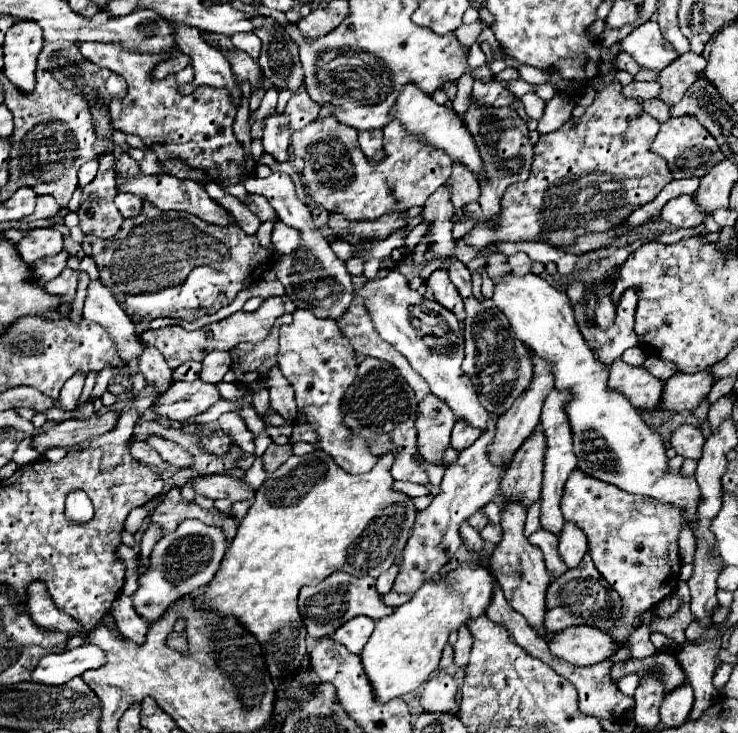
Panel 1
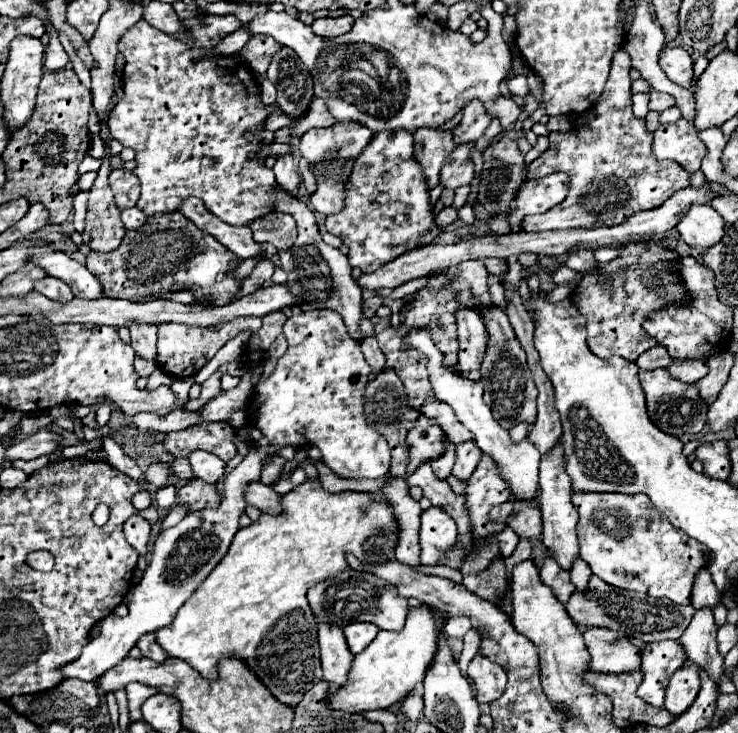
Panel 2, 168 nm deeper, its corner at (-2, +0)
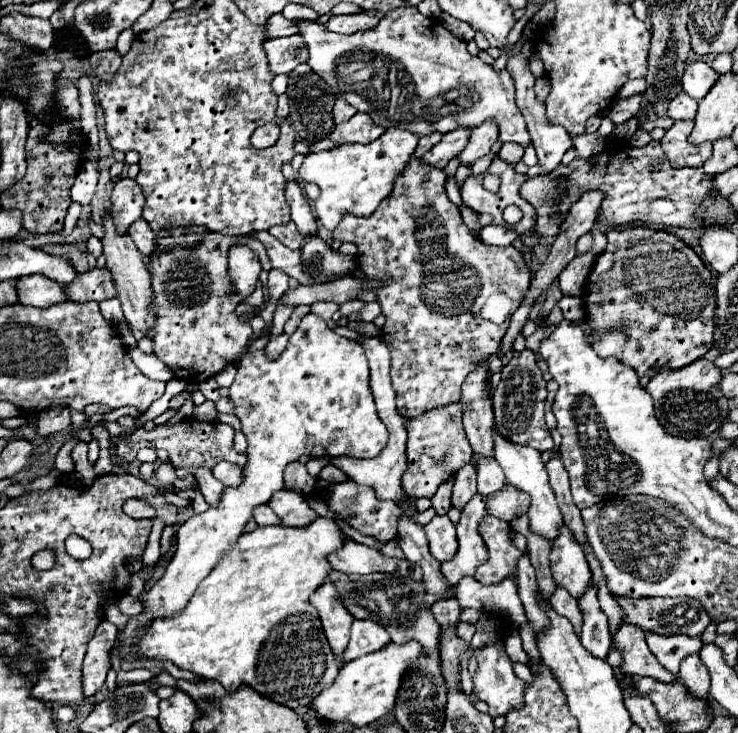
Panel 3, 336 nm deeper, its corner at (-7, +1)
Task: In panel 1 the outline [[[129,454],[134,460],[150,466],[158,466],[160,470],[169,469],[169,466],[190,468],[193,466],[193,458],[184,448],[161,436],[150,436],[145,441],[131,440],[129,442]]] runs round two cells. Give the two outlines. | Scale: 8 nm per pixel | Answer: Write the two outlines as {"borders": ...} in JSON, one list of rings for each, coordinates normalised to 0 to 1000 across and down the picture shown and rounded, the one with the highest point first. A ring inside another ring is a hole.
{"borders":[[[[210,593],[201,596],[196,602],[199,607],[206,608],[206,613],[211,613],[213,619],[217,619],[225,632],[237,637],[237,641],[262,636],[260,621],[241,606]]],[[[178,600],[175,603],[175,619],[182,628],[192,633],[214,636],[217,641],[229,640],[229,632],[225,632],[217,619],[213,619],[211,613],[206,613],[206,608],[199,607],[198,602]]]]}

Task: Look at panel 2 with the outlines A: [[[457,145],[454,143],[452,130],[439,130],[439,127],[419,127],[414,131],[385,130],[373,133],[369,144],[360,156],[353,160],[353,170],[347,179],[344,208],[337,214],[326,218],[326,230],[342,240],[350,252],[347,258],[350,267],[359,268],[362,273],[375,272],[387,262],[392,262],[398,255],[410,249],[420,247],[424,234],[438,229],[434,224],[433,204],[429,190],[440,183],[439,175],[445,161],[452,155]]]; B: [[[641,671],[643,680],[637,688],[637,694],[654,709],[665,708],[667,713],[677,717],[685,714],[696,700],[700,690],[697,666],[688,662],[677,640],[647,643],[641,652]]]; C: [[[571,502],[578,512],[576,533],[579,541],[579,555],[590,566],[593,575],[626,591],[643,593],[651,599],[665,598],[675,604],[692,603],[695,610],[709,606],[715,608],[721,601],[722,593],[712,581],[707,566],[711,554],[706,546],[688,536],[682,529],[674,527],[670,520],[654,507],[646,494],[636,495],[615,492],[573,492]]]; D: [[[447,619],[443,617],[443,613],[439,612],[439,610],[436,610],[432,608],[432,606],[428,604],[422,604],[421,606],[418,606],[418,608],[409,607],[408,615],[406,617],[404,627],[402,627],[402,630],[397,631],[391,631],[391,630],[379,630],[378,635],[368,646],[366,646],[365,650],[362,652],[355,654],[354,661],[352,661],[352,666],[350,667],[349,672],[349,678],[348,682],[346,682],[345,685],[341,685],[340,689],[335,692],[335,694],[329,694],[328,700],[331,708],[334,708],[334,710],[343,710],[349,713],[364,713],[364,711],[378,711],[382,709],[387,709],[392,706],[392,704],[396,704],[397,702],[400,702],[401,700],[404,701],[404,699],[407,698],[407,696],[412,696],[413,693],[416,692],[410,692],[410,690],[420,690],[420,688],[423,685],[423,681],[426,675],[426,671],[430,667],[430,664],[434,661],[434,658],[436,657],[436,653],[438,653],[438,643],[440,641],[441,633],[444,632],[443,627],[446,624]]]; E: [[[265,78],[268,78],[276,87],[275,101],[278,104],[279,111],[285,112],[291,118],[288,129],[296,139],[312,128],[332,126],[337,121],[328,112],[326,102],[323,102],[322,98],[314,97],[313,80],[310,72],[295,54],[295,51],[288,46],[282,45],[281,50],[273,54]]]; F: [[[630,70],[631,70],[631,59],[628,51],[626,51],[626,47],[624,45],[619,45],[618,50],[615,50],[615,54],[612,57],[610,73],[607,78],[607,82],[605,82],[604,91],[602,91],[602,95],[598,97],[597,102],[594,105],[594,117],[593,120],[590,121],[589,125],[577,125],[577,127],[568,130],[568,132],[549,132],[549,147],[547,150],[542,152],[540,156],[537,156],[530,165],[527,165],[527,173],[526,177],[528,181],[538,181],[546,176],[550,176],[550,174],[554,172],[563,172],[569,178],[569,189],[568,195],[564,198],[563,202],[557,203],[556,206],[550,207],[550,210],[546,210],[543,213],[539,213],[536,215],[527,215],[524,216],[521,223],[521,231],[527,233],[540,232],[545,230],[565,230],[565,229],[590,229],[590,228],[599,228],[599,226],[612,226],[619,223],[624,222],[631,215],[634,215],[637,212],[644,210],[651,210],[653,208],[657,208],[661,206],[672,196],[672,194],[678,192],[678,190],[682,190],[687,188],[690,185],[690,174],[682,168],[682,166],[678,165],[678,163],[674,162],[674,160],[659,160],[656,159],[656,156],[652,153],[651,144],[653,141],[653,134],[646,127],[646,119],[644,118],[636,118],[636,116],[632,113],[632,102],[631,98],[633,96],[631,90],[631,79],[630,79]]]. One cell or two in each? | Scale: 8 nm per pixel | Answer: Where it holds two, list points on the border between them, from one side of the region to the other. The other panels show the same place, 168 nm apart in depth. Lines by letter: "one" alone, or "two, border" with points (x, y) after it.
A: two, border (411, 131), (412, 156), (421, 167), (425, 184), (429, 189)
B: two, border (687, 662), (669, 678), (664, 693), (665, 707)
C: two, border (706, 567), (702, 567), (693, 578), (690, 589), (691, 602)
D: one
E: two, border (313, 96), (306, 109), (291, 119)
F: one

